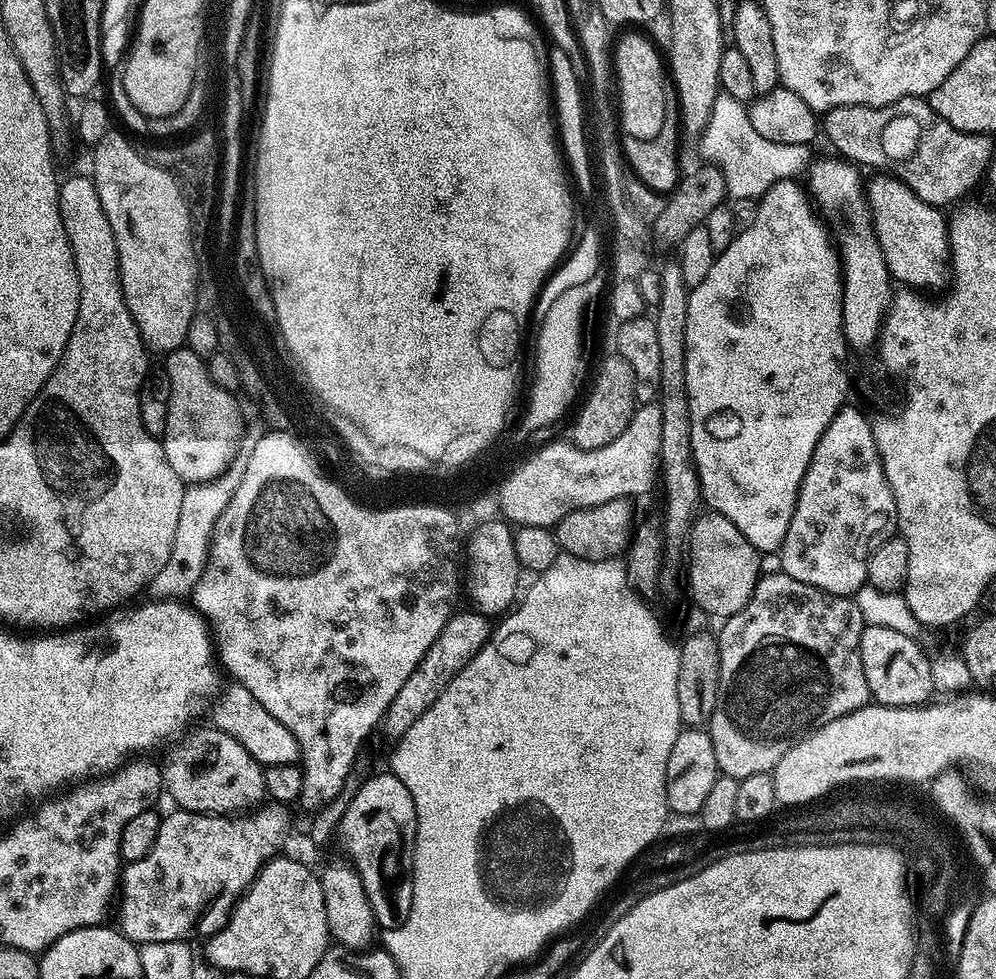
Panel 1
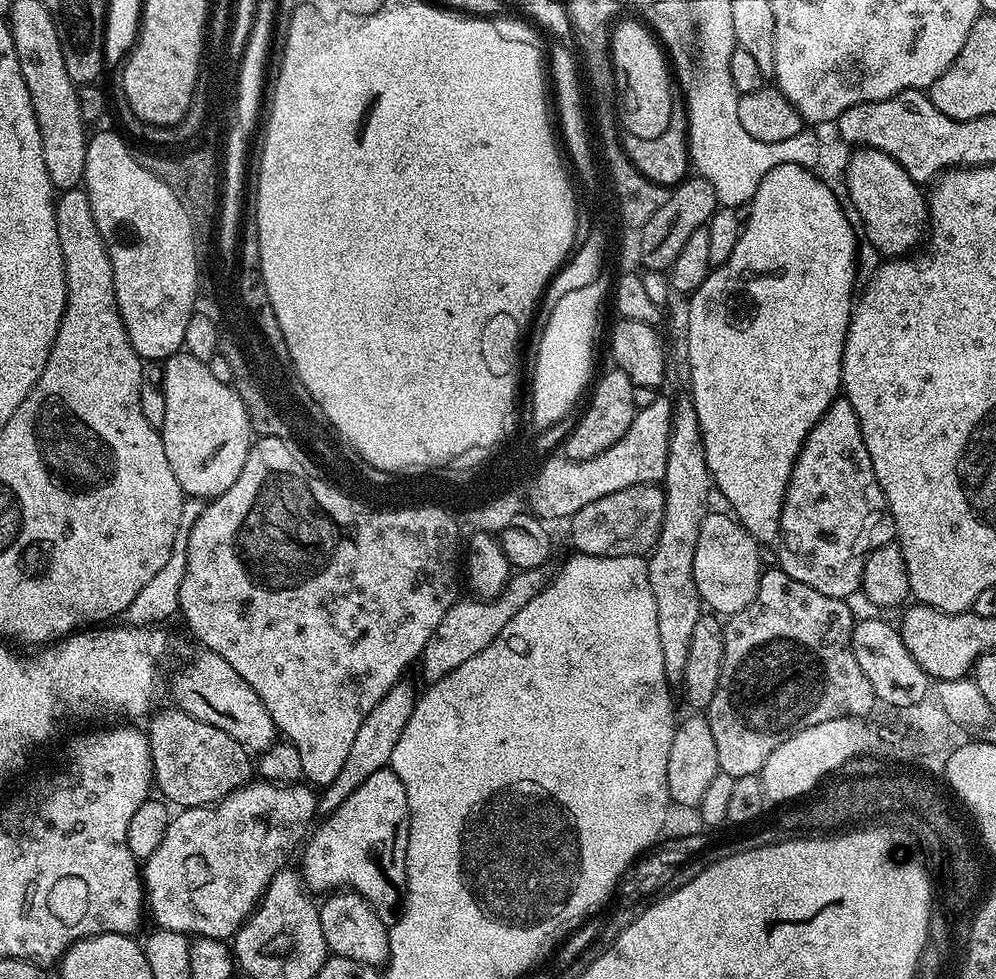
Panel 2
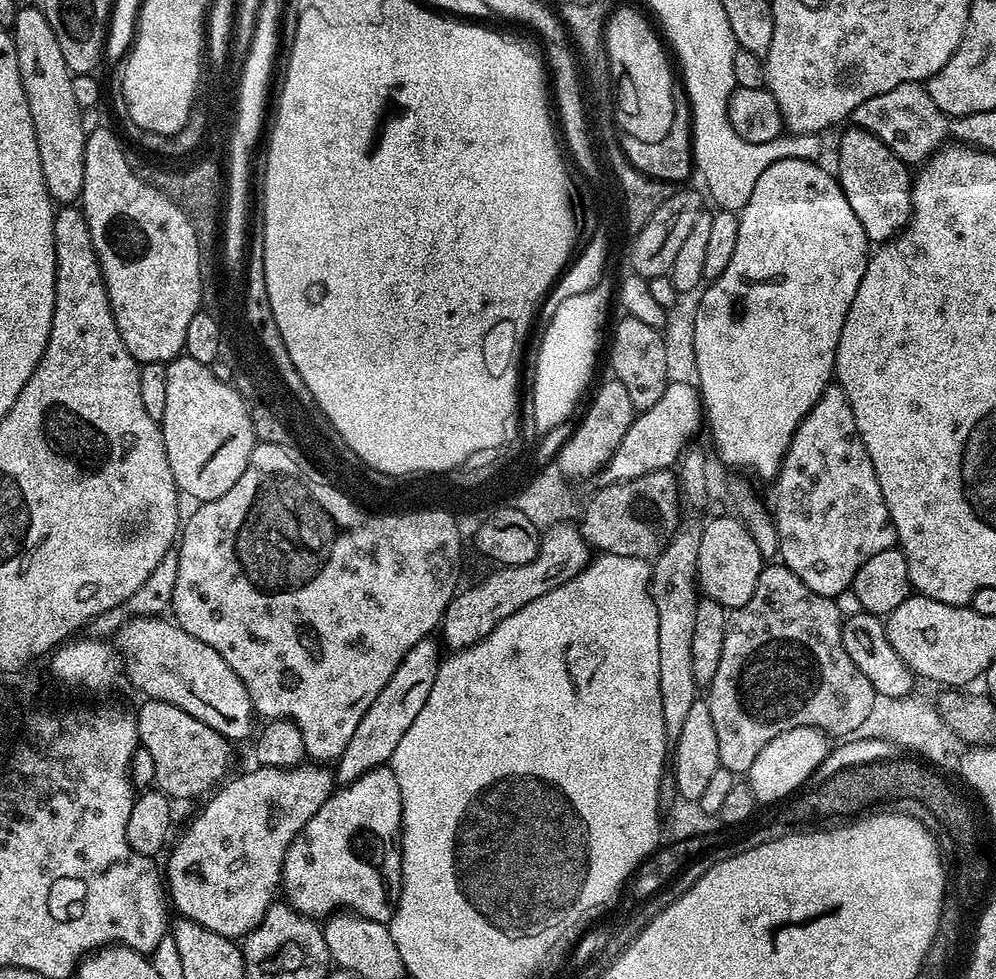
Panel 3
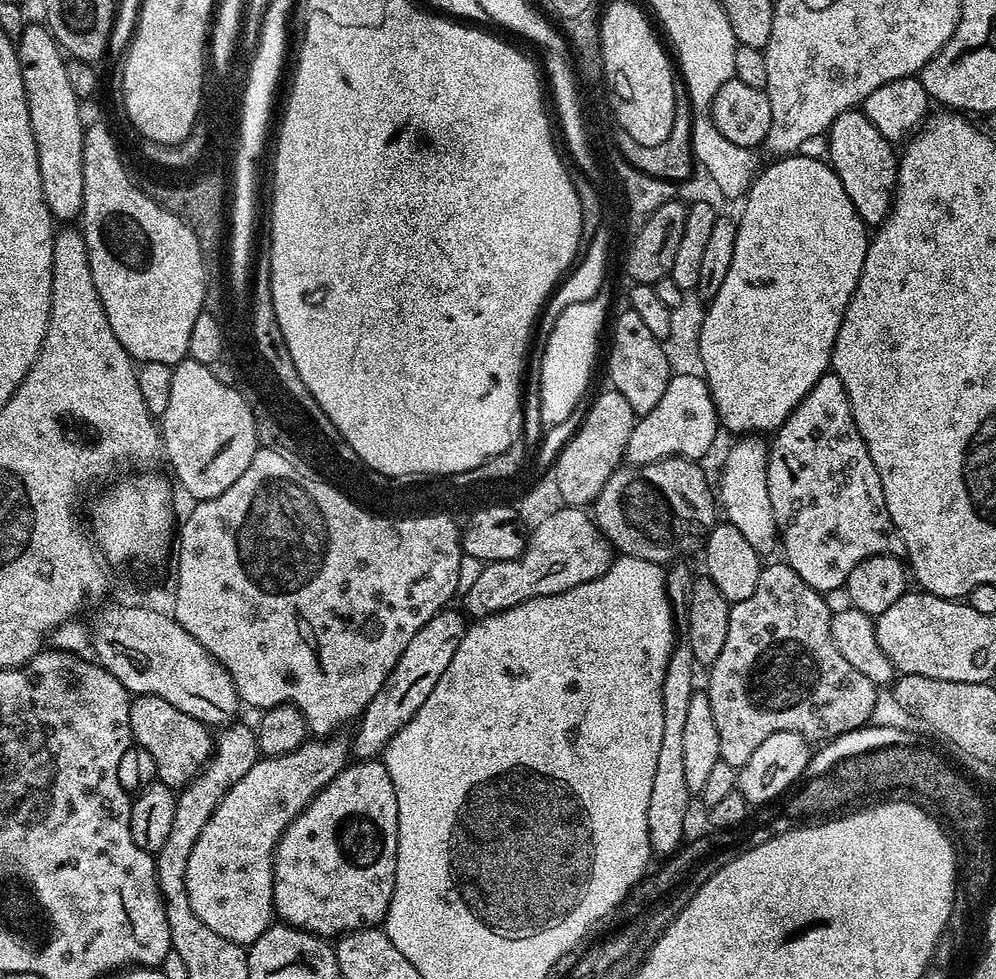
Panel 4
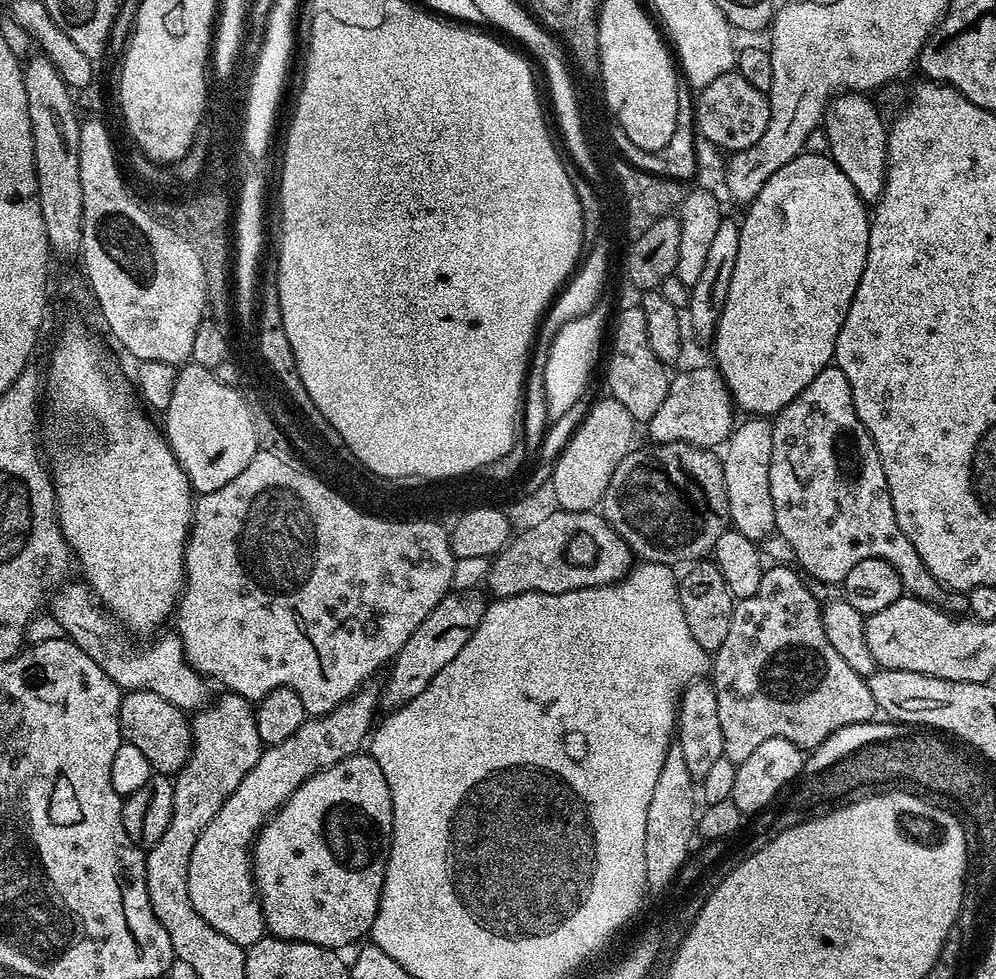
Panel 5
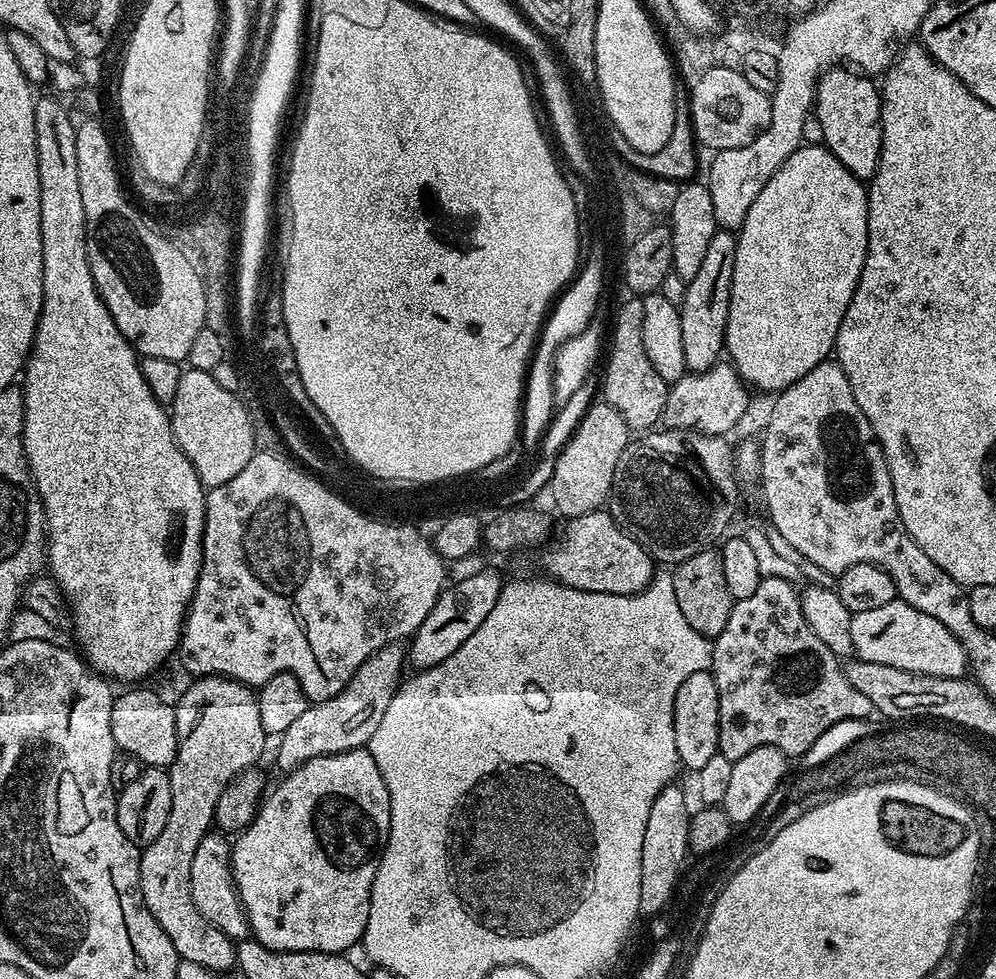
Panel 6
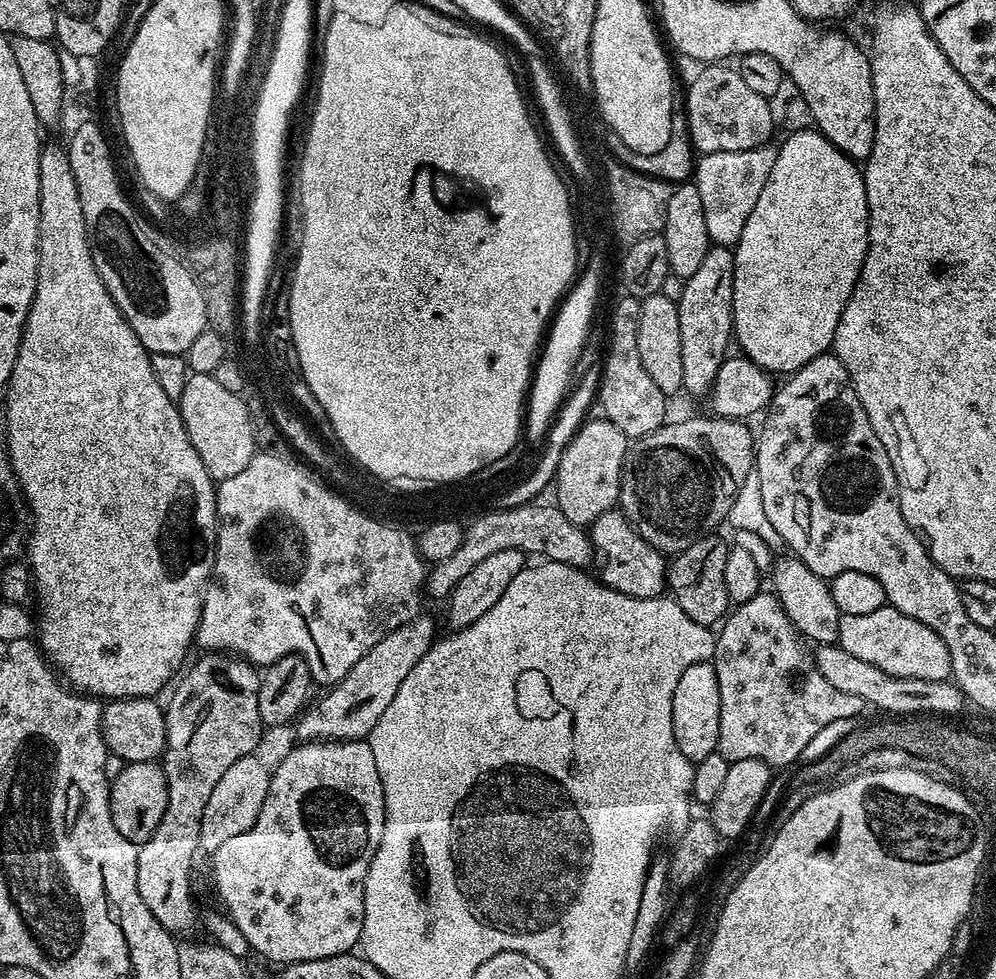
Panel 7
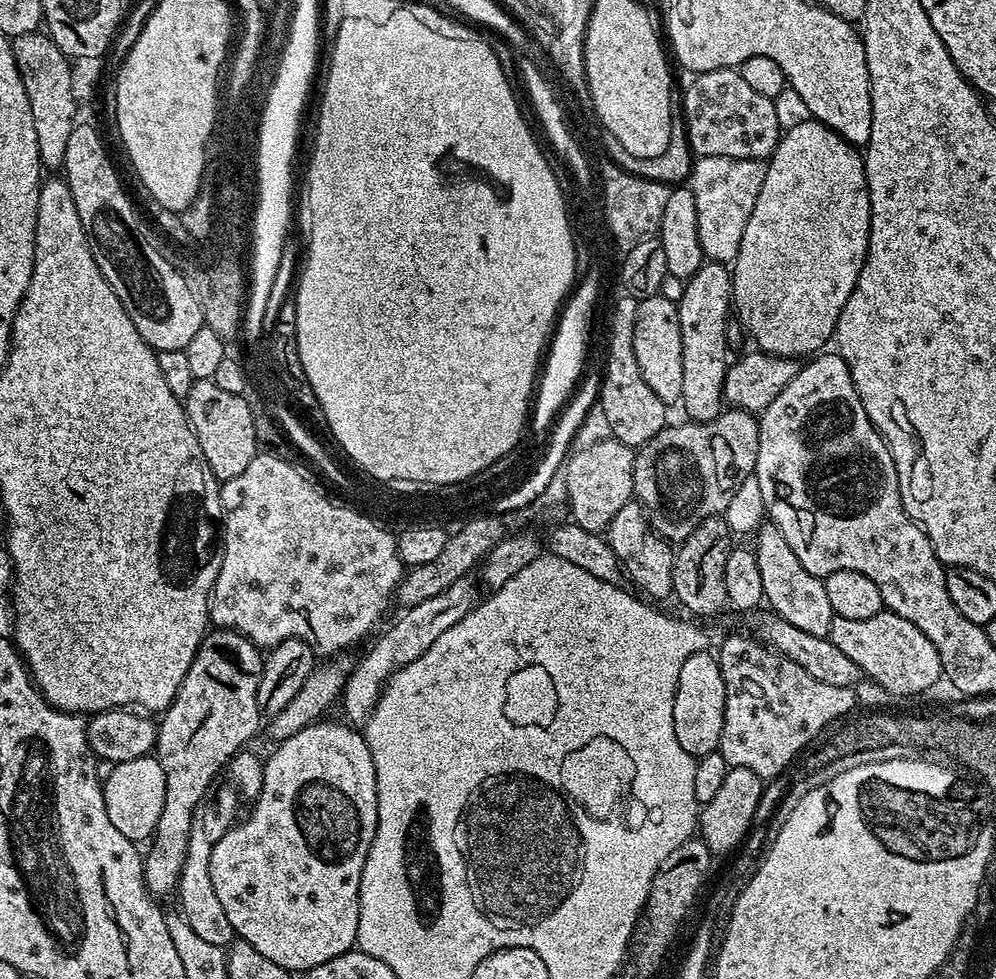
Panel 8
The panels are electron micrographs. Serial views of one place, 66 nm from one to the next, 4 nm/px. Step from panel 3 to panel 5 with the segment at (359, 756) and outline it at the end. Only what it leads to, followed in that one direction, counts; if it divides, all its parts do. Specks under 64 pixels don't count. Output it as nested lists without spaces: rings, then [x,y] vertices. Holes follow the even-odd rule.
[[[472,588],[465,592],[453,590],[442,598],[442,602],[438,602],[438,606],[434,606],[434,610],[430,610],[430,614],[426,614],[426,622],[422,622],[422,626],[410,634],[406,646],[402,646],[390,665],[392,674],[384,686],[384,692],[382,688],[382,704],[385,709],[388,707],[388,710],[395,710],[418,698],[418,694],[430,686],[434,674],[438,674],[442,666],[454,662],[454,654],[458,654],[458,650],[470,642],[474,630],[484,617],[486,599],[485,593],[481,592],[475,592]]]

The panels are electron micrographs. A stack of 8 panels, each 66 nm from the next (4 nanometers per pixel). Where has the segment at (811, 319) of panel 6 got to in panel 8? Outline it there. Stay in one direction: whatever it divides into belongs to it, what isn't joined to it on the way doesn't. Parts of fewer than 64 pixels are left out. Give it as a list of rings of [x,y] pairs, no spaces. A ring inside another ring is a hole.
[[[810,119],[806,122],[801,122],[798,126],[794,126],[793,129],[785,131],[781,135],[780,141],[776,143],[776,148],[772,151],[771,156],[767,157],[766,163],[768,169],[766,170],[766,182],[762,182],[762,194],[758,194],[756,199],[756,205],[754,211],[750,214],[750,222],[746,222],[746,231],[742,234],[742,246],[738,250],[736,260],[738,262],[731,265],[730,271],[732,274],[732,303],[734,305],[734,316],[738,321],[739,327],[743,329],[745,333],[748,332],[752,335],[752,340],[757,349],[762,352],[768,352],[772,356],[790,356],[793,358],[811,357],[813,354],[819,353],[821,349],[825,347],[824,343],[831,341],[836,335],[836,327],[838,326],[838,314],[842,314],[842,306],[846,306],[846,298],[850,298],[850,294],[854,294],[854,286],[858,282],[858,274],[862,274],[862,266],[864,265],[864,259],[866,258],[866,250],[868,249],[868,239],[870,238],[870,198],[868,197],[868,183],[866,182],[866,174],[864,173],[864,158],[863,155],[853,145],[847,144],[846,141],[837,134],[834,130],[830,130],[824,124],[819,124],[817,120]]]

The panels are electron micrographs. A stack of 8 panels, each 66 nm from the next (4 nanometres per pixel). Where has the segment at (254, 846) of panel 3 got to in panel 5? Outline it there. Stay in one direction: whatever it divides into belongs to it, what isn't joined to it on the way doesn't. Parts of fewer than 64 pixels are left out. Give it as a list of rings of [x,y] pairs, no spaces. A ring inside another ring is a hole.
[[[365,686],[325,716],[305,719],[304,724],[286,738],[286,742],[265,747],[254,770],[238,782],[238,790],[230,794],[222,810],[210,818],[210,826],[198,834],[194,854],[190,854],[190,902],[194,902],[194,910],[198,910],[198,914],[218,930],[218,934],[226,934],[230,942],[238,942],[238,946],[246,950],[265,936],[264,911],[252,871],[256,837],[291,798],[294,790],[298,790],[298,786],[346,757],[357,755],[363,744],[365,747],[377,723],[376,707],[379,709],[381,704],[377,689],[375,692],[372,686]]]

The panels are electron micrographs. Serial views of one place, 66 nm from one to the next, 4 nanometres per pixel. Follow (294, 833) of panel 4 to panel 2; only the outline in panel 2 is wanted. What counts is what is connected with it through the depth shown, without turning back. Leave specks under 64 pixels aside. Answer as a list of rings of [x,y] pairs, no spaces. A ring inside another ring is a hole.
[[[391,767],[370,774],[358,790],[315,825],[316,833],[314,828],[307,837],[304,857],[298,865],[305,888],[319,894],[337,890],[357,892],[384,924],[396,924],[404,913],[404,898],[408,894],[406,846],[411,813],[406,786],[402,786]]]

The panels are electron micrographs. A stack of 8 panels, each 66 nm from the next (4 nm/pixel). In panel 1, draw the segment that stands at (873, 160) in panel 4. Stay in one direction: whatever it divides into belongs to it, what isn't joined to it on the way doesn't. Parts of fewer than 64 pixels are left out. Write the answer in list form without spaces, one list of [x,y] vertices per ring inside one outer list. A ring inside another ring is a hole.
[[[876,174],[876,176],[871,181],[870,179],[866,184],[866,197],[868,200],[868,210],[872,215],[872,225],[874,226],[874,234],[878,238],[878,246],[882,246],[882,254],[886,258],[886,266],[888,267],[889,273],[893,281],[900,282],[902,280],[903,285],[912,288],[923,288],[922,286],[936,286],[943,282],[945,283],[946,277],[950,272],[950,253],[948,250],[948,226],[946,223],[946,216],[939,207],[922,202],[922,198],[918,198],[918,194],[914,194],[914,190],[910,190],[910,186],[906,186],[902,183],[897,176],[891,174]]]

